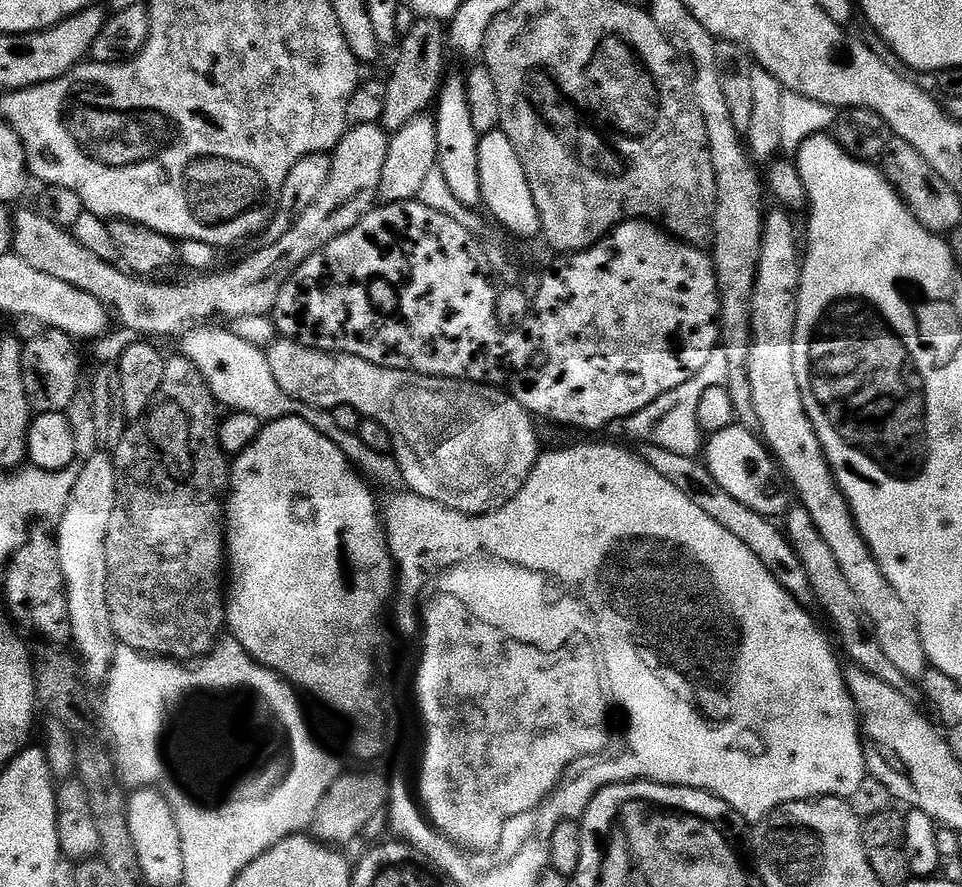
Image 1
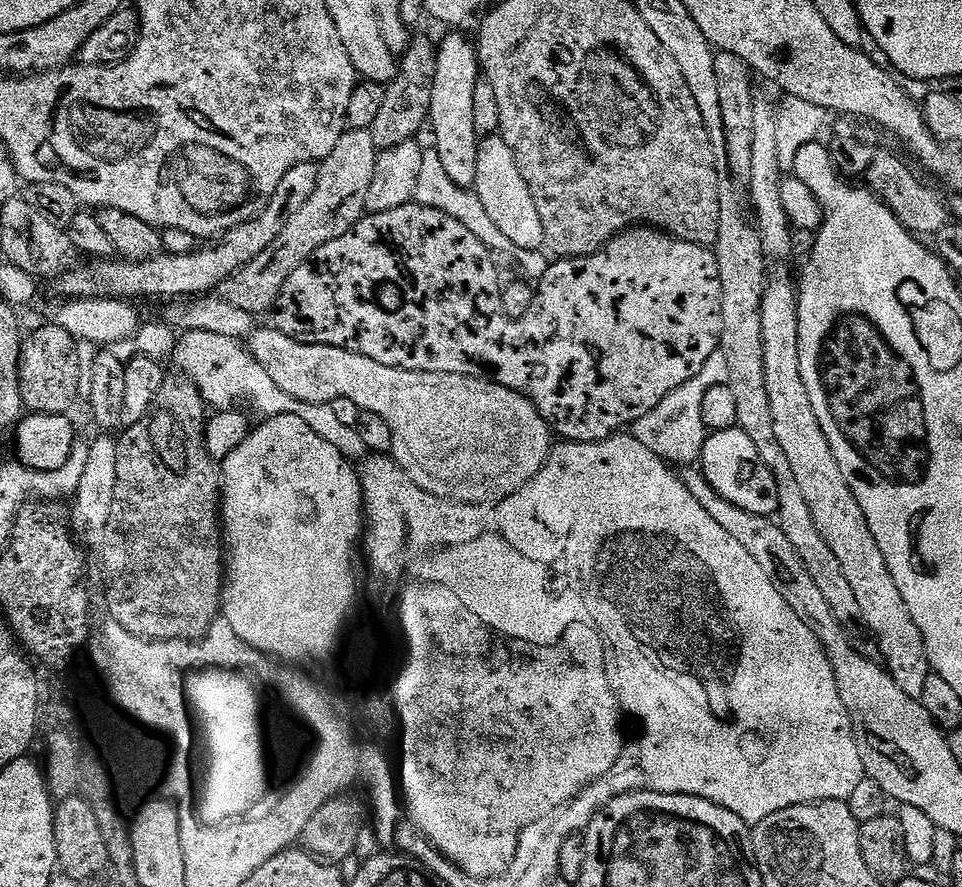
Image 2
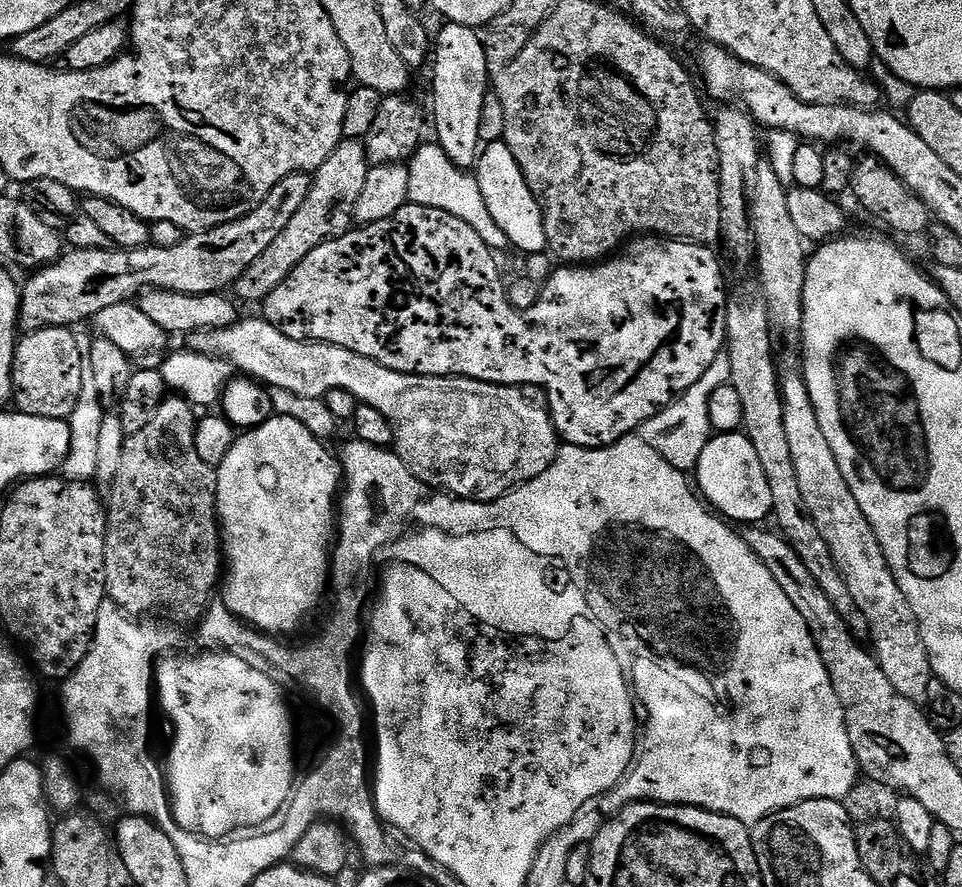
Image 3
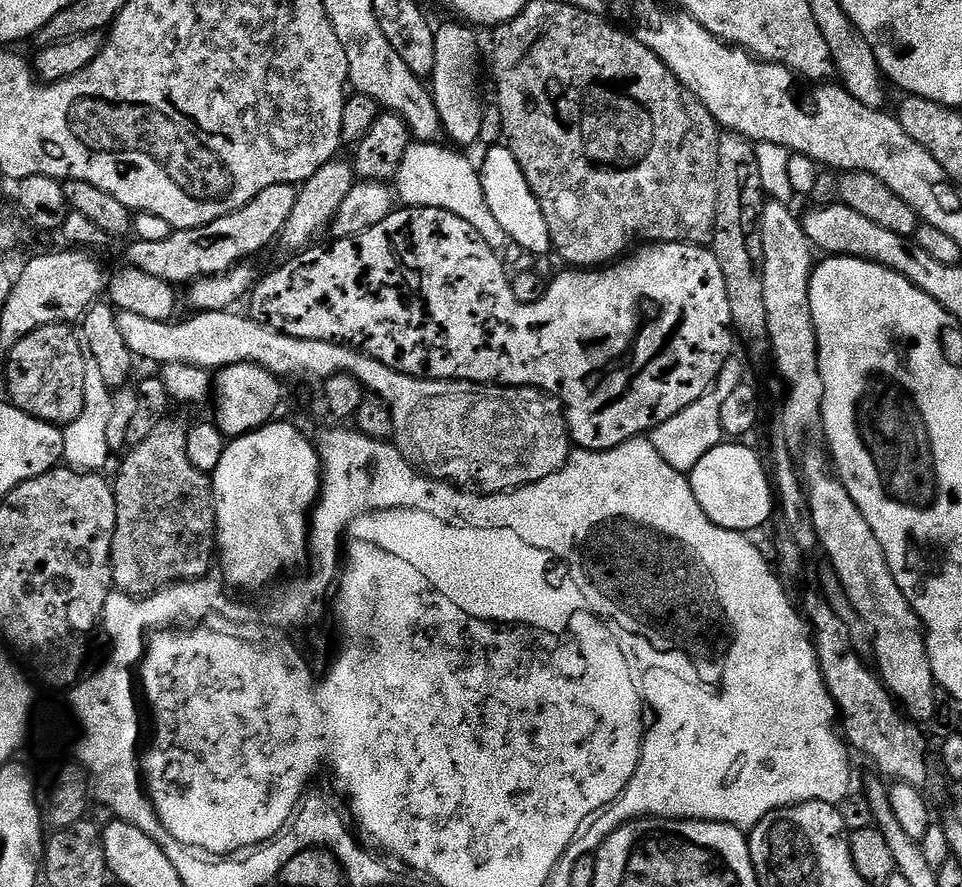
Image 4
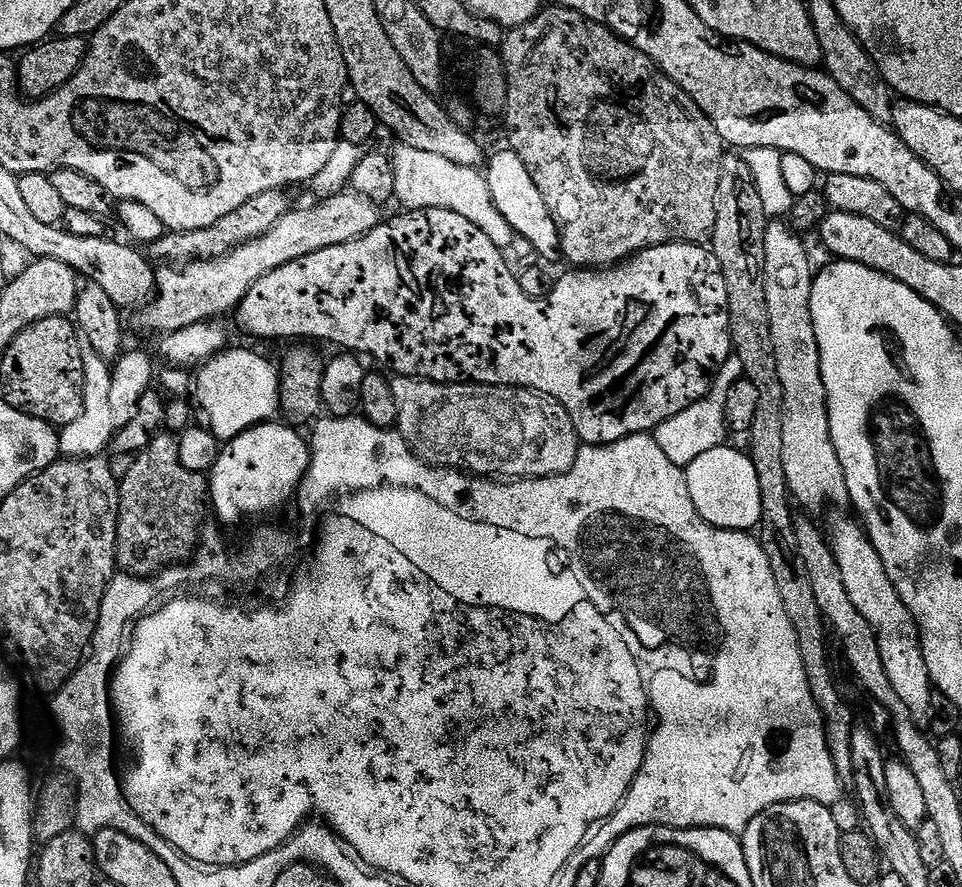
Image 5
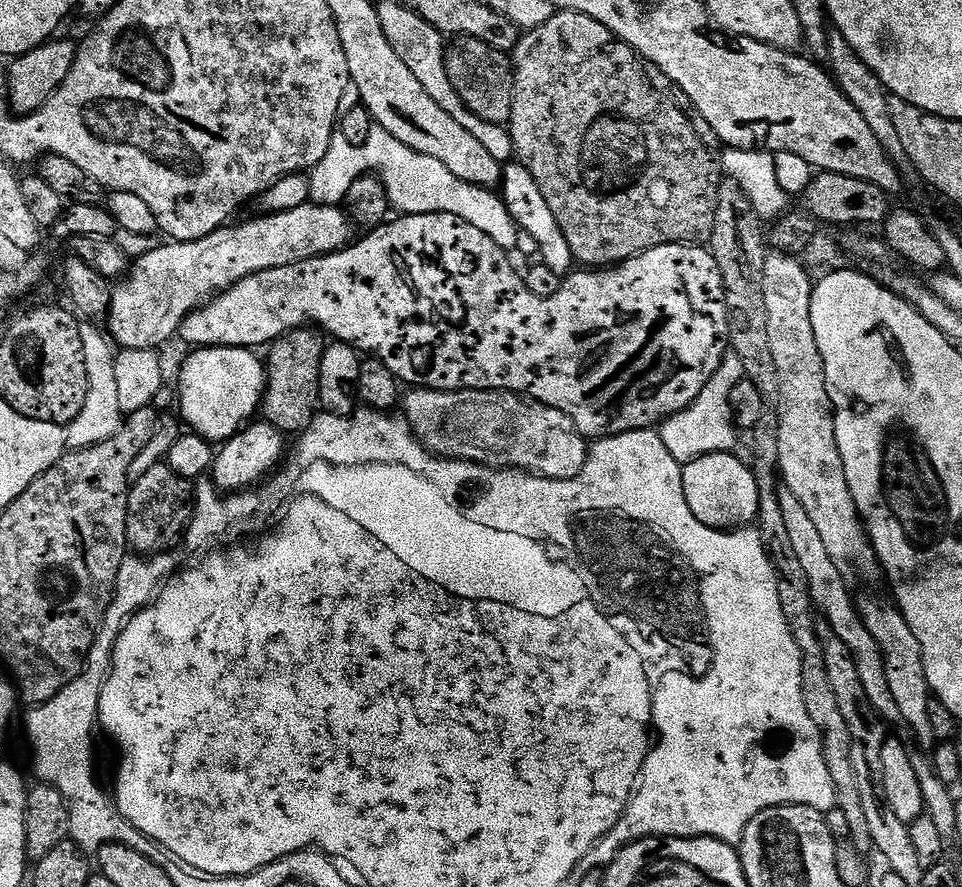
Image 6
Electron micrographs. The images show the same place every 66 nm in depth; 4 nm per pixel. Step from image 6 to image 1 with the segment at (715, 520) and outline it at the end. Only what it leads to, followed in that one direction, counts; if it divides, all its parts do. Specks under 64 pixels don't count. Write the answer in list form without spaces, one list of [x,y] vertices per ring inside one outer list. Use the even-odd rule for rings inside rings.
[[[733,426],[722,430],[718,434],[708,436],[706,440],[706,463],[710,474],[718,481],[718,486],[722,490],[727,490],[733,498],[738,498],[742,506],[750,506],[750,510],[760,512],[762,515],[772,518],[775,517],[776,504],[772,501],[772,484],[768,481],[768,460],[770,464],[770,453],[762,443],[761,437],[748,426]]]

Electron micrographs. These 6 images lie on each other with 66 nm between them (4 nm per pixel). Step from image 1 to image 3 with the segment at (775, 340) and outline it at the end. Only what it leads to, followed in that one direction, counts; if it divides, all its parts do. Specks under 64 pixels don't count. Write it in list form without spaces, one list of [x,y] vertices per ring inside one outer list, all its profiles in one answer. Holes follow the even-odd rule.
[[[792,360],[783,361],[783,375],[780,377],[780,393],[784,403],[784,421],[786,422],[786,439],[790,442],[790,455],[794,457],[794,470],[798,474],[798,487],[806,502],[806,510],[810,510],[810,518],[814,518],[814,526],[822,533],[826,546],[830,546],[830,554],[834,554],[834,562],[846,582],[850,586],[850,598],[862,610],[868,623],[870,648],[876,661],[882,666],[882,674],[890,678],[890,686],[915,704],[923,705],[926,690],[930,690],[932,663],[926,650],[926,642],[922,642],[922,634],[918,622],[914,618],[914,610],[910,610],[910,602],[906,602],[906,594],[898,586],[890,566],[886,562],[886,554],[882,554],[882,546],[866,518],[862,514],[862,506],[858,506],[858,498],[854,498],[850,486],[846,486],[846,478],[842,478],[842,470],[838,470],[838,458],[834,458],[834,450],[830,450],[830,442],[826,442],[826,434],[822,434],[822,426],[818,426],[818,414],[812,405],[810,390],[804,381],[803,371]]]

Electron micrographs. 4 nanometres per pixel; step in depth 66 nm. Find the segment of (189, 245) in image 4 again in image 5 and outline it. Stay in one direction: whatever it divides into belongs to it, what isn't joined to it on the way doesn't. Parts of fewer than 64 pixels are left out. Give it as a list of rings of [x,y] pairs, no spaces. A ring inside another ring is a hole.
[[[279,188],[266,190],[266,194],[258,194],[256,197],[250,198],[250,202],[246,202],[243,206],[238,206],[238,210],[226,214],[226,218],[218,218],[218,222],[214,222],[214,226],[206,226],[202,230],[190,230],[189,232],[169,231],[158,242],[147,245],[147,255],[156,262],[164,260],[160,262],[167,262],[172,266],[183,266],[189,260],[213,260],[230,254],[230,250],[266,234],[270,230],[270,226],[274,226],[274,222],[278,222],[278,218],[282,218],[289,212],[288,195],[287,191]]]

